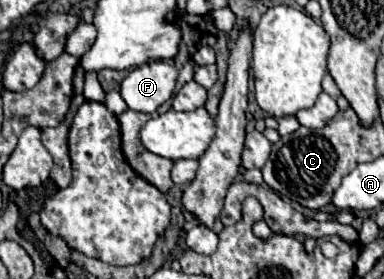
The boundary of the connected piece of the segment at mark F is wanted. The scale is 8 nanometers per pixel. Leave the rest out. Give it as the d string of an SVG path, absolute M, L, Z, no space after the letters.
M150 61L146 65L134 67L122 81L120 95L128 109L154 113L162 103L166 103L176 87L178 69L166 61Z

